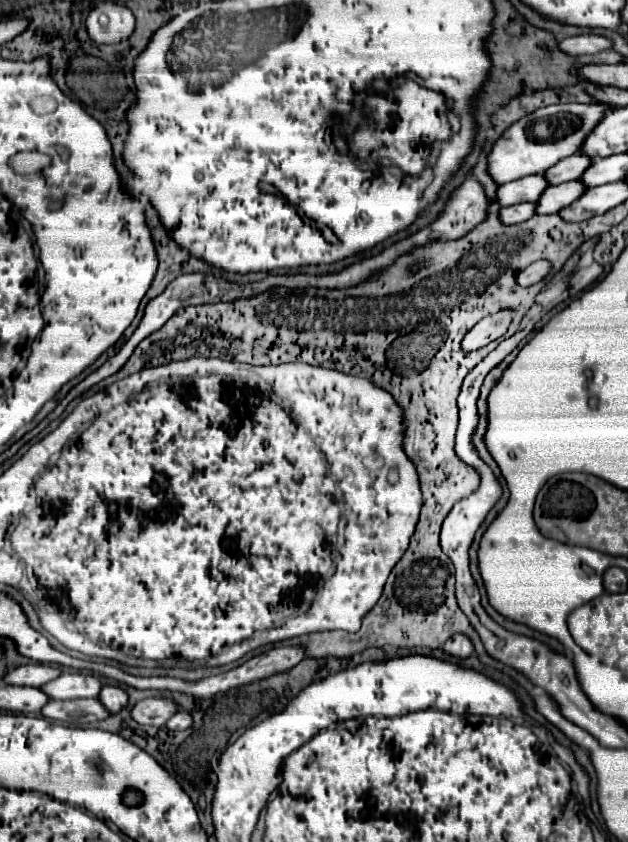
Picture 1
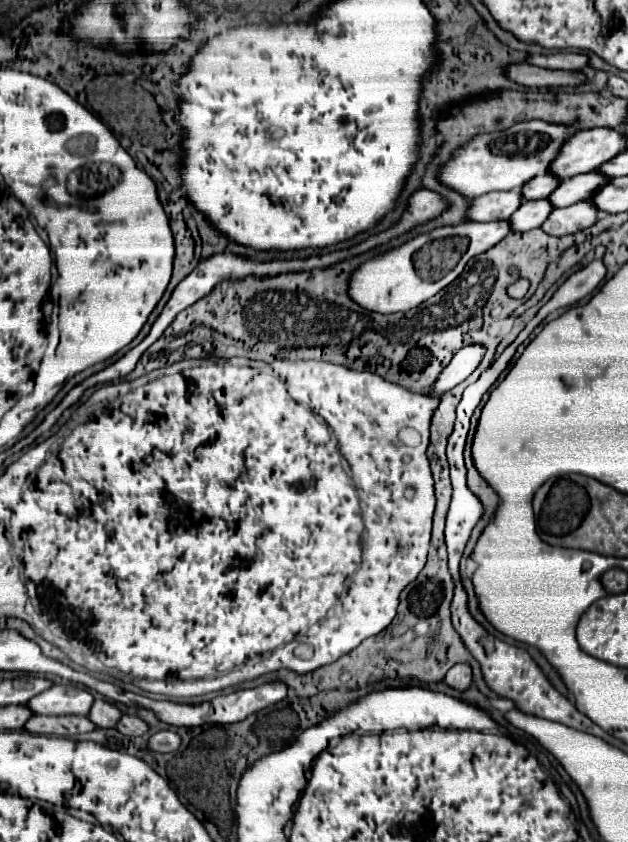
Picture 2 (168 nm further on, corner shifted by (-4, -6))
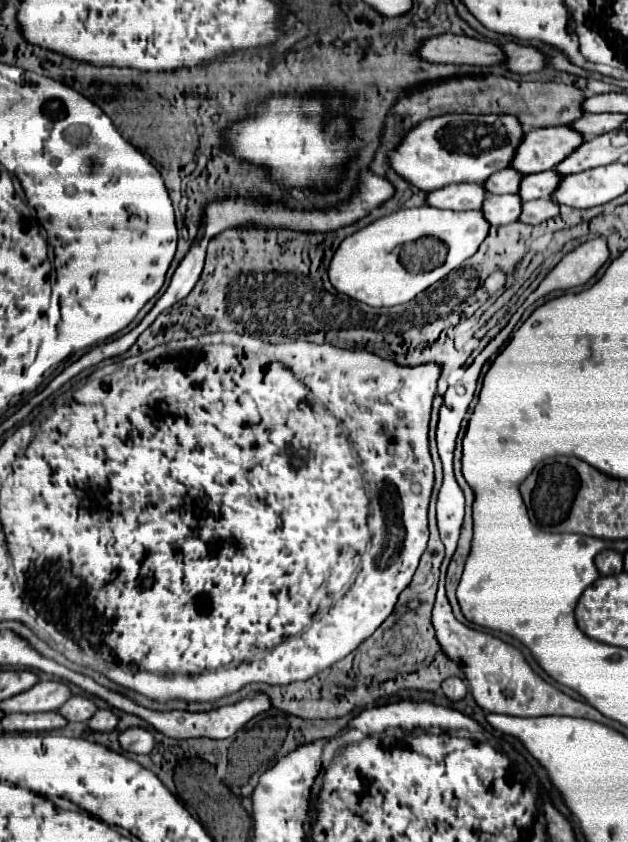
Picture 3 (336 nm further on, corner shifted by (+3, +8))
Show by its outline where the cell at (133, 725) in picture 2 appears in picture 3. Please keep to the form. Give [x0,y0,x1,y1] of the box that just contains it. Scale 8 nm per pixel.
[87,710,117,732]

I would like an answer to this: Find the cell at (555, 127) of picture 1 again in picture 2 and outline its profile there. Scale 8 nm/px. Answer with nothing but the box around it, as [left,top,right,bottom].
[440,120,570,198]

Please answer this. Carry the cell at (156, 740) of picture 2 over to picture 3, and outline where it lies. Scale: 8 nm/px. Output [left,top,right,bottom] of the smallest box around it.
[119,728,153,754]

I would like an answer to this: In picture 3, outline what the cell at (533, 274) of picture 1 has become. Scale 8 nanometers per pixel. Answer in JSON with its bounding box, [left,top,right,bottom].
[483,272,505,294]

